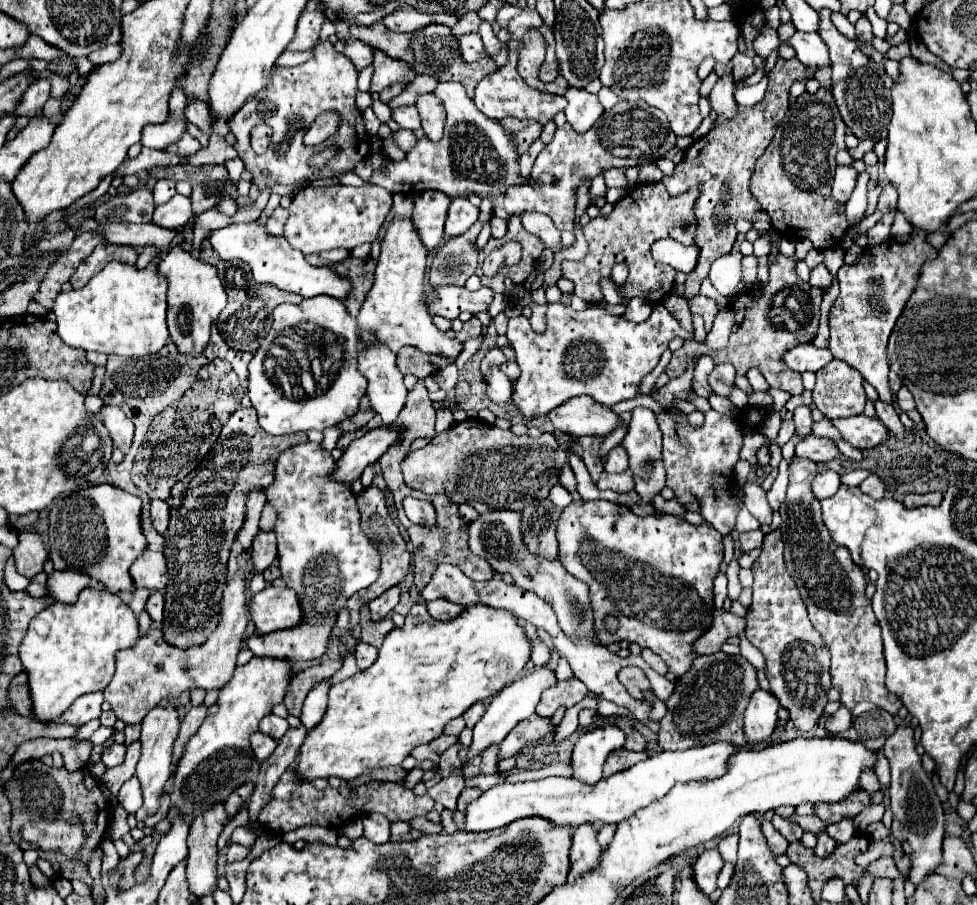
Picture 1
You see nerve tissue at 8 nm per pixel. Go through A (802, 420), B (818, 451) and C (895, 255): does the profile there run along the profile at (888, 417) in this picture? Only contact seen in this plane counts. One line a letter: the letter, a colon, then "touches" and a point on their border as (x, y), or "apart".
A: apart
B: apart
C: touches (885, 402)

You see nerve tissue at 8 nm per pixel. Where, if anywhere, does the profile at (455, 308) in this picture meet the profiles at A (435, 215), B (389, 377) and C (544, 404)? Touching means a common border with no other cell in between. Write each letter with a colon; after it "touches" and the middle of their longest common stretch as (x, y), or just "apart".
A: apart
B: apart
C: apart

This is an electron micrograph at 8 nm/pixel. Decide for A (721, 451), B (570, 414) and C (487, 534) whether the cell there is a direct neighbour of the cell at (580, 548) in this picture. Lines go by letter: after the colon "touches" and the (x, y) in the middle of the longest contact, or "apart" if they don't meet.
A: touches (715, 528)
B: apart
C: touches (590, 596)

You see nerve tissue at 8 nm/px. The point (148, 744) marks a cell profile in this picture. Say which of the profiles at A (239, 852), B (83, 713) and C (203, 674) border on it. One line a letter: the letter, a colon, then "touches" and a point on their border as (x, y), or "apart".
A: apart
B: apart
C: touches (150, 710)

